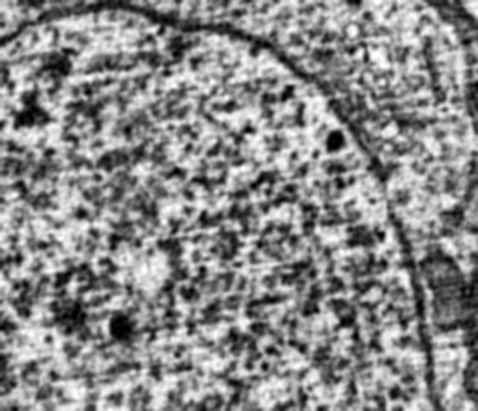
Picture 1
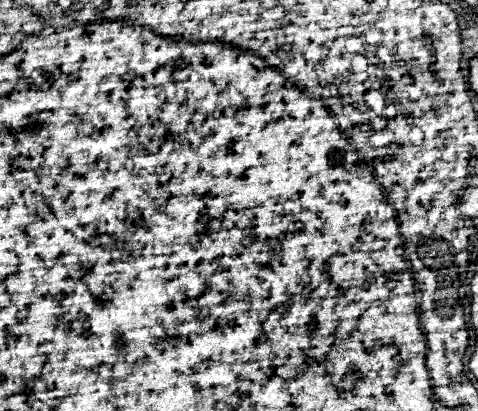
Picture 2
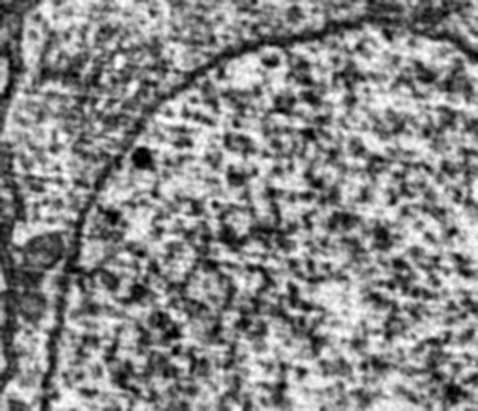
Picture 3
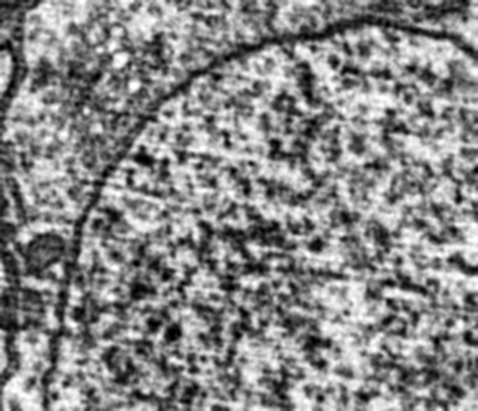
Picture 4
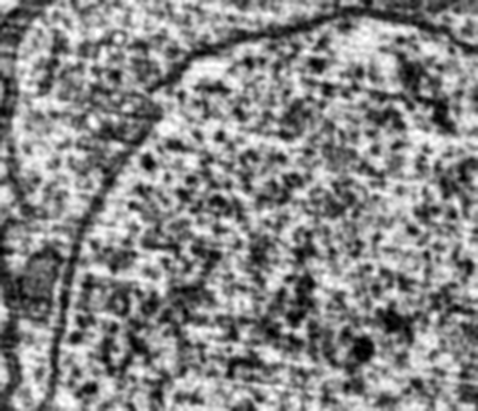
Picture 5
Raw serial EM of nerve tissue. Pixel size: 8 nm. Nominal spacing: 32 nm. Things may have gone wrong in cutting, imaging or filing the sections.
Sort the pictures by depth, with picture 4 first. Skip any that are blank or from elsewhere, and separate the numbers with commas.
4, 3, 2, 1, 5

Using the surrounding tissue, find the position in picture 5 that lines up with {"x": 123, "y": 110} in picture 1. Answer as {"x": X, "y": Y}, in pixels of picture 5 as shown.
{"x": 346, "y": 116}

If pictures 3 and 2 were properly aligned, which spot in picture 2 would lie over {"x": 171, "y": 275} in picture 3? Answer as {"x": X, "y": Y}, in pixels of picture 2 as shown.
{"x": 306, "y": 275}

